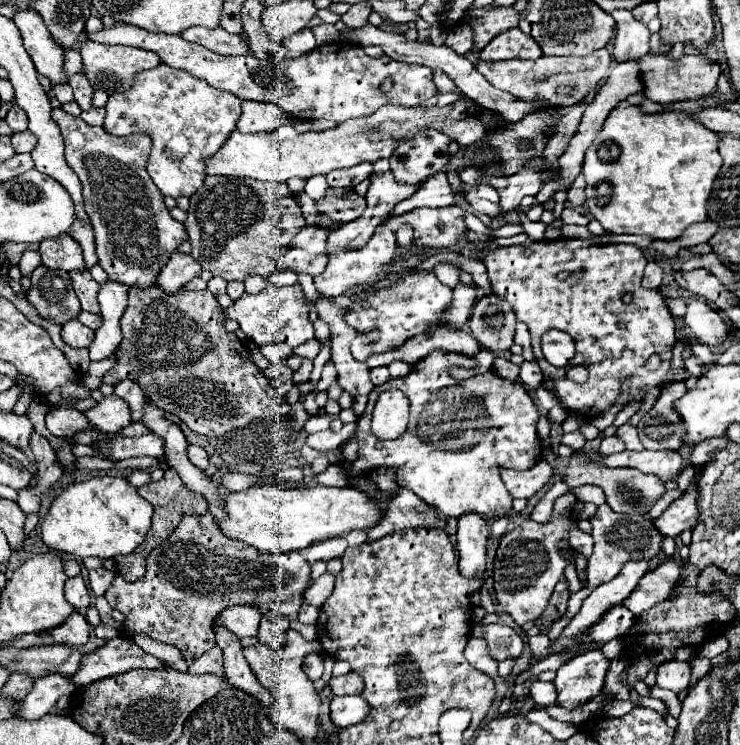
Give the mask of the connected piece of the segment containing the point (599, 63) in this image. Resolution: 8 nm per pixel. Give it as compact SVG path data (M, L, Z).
M598 49L588 57L538 57L510 61L478 61L476 69L500 91L524 101L546 101L550 105L574 105L592 93L606 77L612 57L608 49Z

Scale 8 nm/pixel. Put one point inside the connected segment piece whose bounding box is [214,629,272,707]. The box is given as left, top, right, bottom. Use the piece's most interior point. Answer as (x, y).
(238, 673)

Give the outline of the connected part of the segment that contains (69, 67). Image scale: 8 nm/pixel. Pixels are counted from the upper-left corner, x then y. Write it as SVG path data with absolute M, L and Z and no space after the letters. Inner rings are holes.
M68 49L64 53L64 73L66 73L66 77L72 77L72 75L80 73L80 69L82 69L80 53L76 49Z

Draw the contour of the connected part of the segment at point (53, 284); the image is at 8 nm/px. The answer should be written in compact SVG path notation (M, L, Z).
M38 265L30 281L32 289L26 297L38 309L40 317L52 319L56 323L66 323L68 319L80 313L80 301L74 293L72 279L66 271L56 271Z

